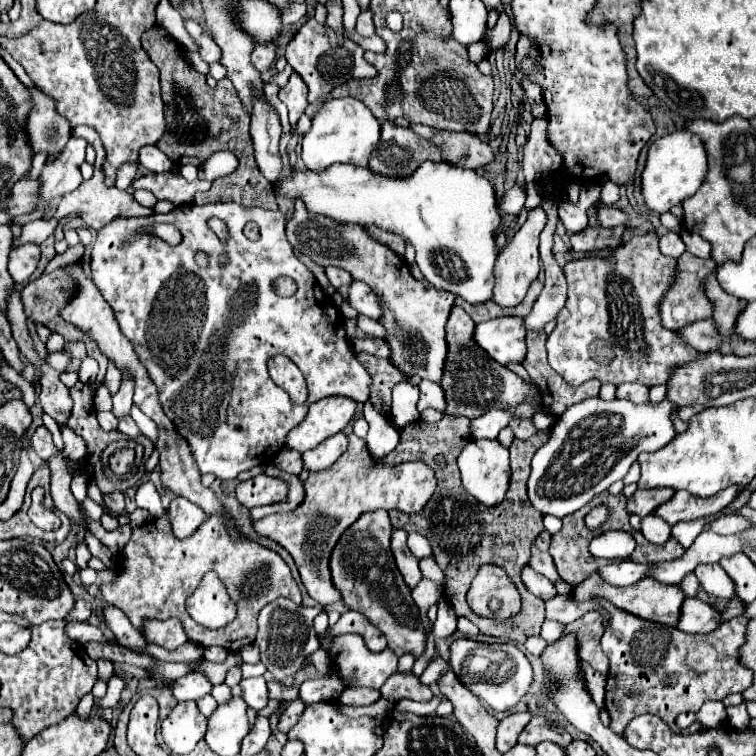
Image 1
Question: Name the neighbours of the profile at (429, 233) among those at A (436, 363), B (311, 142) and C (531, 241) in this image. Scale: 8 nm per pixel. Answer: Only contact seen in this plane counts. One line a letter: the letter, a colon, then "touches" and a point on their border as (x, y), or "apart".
A: touches (327, 217)
B: touches (335, 163)
C: touches (493, 275)

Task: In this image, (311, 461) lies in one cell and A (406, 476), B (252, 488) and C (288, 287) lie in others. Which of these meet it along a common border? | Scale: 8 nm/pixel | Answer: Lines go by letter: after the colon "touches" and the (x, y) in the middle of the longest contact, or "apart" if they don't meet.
A: touches (336, 458)
B: apart
C: apart

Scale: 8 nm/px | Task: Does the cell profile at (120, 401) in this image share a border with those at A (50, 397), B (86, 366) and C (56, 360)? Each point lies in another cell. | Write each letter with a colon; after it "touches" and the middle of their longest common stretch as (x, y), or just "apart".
A: apart
B: apart
C: apart

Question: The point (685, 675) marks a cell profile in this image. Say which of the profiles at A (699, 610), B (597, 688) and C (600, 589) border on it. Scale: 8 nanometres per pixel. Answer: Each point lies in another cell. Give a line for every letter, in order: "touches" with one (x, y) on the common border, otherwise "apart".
A: touches (698, 633)
B: touches (604, 692)
C: touches (632, 612)

